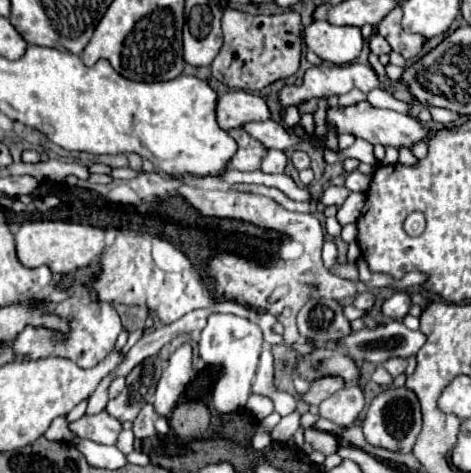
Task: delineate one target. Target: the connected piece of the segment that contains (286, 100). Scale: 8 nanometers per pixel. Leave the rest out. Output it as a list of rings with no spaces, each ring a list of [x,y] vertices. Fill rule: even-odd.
[[[349,63],[343,67],[337,65],[317,65],[311,67],[301,85],[285,85],[281,91],[281,105],[297,105],[311,97],[331,97],[343,95],[353,87],[361,91],[371,91],[377,87],[377,75],[373,69],[361,63]]]

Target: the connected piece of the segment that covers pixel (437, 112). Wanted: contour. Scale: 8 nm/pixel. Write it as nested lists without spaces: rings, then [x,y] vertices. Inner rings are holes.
[[[429,107],[429,111],[432,119],[439,121],[439,123],[443,123],[443,125],[447,125],[447,123],[451,123],[451,121],[455,119],[455,113],[451,113],[451,111],[444,108]]]

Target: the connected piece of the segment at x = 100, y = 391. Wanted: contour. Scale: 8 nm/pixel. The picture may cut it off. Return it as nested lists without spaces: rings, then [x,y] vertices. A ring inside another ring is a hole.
[[[109,375],[109,377],[105,377],[101,383],[99,383],[99,387],[95,389],[95,393],[91,395],[91,399],[89,399],[89,407],[87,407],[87,413],[99,413],[105,405],[107,405],[107,387],[109,387],[109,383],[113,381],[113,375]]]

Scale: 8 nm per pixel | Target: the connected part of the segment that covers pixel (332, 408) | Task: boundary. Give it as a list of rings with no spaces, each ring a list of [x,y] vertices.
[[[355,385],[355,387],[339,389],[329,399],[325,399],[319,405],[319,415],[323,419],[333,421],[333,423],[349,425],[349,423],[353,423],[361,415],[363,407],[365,407],[363,391]]]

